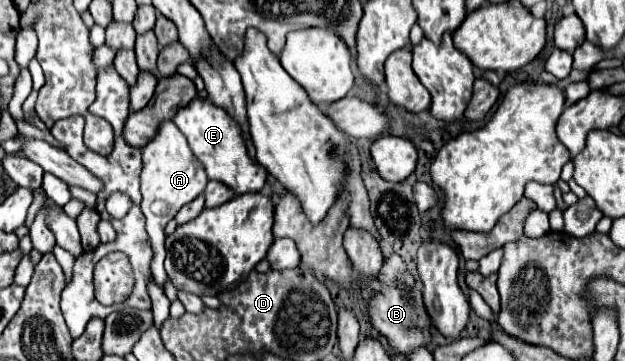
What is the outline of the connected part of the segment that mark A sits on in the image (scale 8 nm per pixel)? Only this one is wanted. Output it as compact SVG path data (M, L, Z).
M173 122L163 124L163 128L159 128L159 136L155 136L155 138L157 140L151 140L151 144L147 144L143 148L143 172L141 172L143 200L141 200L141 210L147 218L147 232L149 232L153 248L155 248L155 256L153 256L153 262L151 262L153 280L161 288L165 288L169 278L167 278L167 272L163 268L163 260L165 260L163 228L179 212L181 206L189 204L191 200L195 200L203 192L207 178L203 176L203 168L199 168L199 162L195 160L195 156L191 156L185 136L181 134L181 130Z

